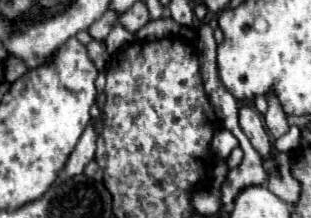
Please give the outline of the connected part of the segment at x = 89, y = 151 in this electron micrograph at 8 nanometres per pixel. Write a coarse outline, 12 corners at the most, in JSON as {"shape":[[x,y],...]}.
{"shape":[[98,96],[90,108],[92,120],[82,132],[58,180],[80,174],[94,160],[100,120]]}

